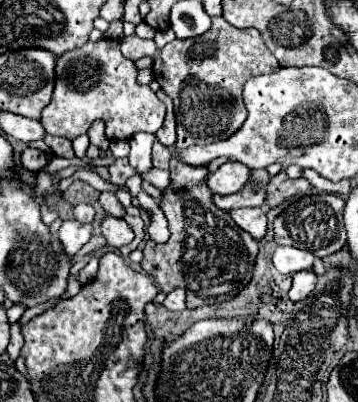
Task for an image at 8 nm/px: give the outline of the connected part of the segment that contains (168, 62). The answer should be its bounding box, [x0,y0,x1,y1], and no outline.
[121,17,279,145]

